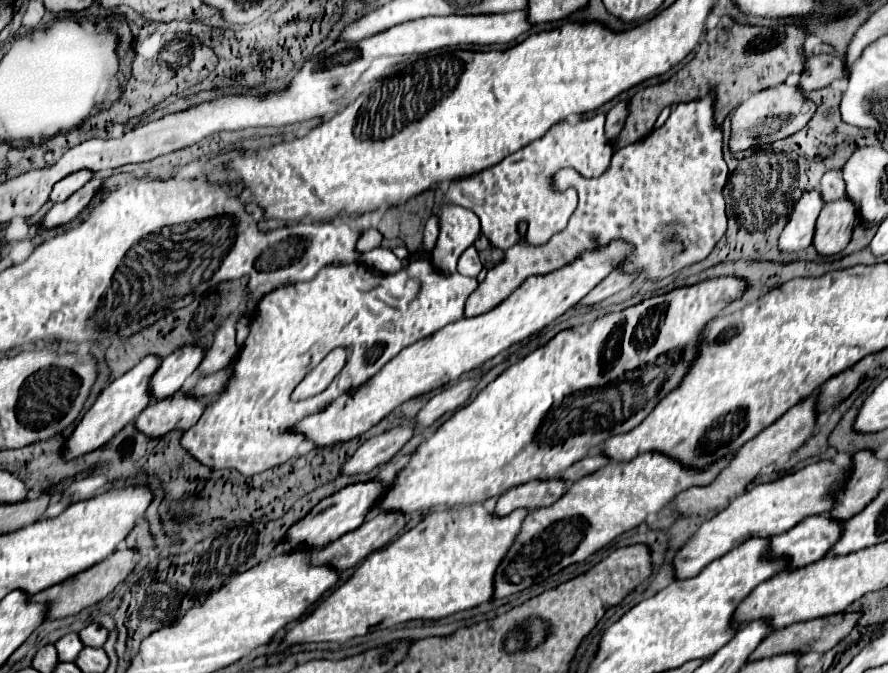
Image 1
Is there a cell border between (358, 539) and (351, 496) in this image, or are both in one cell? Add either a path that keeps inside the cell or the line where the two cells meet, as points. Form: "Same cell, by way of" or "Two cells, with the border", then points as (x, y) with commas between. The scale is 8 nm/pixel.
Two cells, with the border (320, 548), (343, 537), (346, 533), (354, 531), (354, 529), (359, 529), (360, 525), (365, 523), (367, 518), (376, 510)

